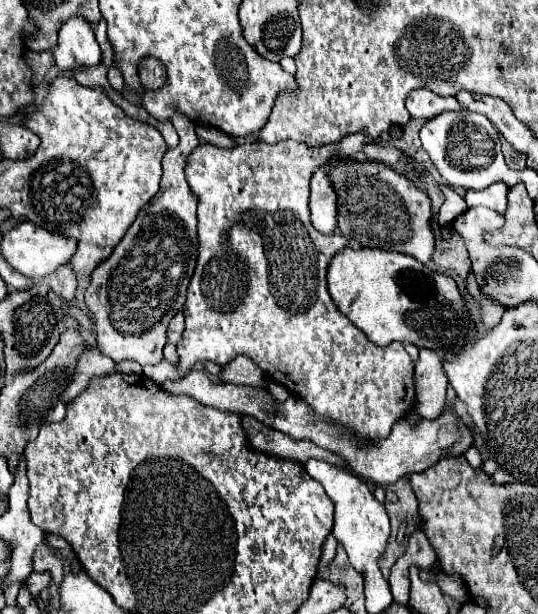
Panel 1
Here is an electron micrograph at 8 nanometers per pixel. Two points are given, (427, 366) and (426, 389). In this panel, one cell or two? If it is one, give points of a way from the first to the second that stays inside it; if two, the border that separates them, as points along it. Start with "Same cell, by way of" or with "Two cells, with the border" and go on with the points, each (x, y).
Same cell, by way of (432, 377)

